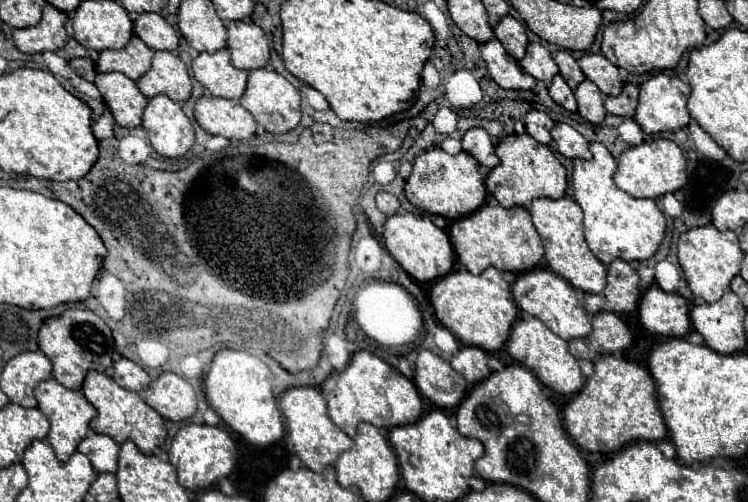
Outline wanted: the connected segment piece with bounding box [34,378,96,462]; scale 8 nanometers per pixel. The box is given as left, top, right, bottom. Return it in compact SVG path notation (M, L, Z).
M54 378L42 380L42 384L38 384L34 394L38 400L38 408L44 412L44 416L50 422L50 434L46 440L54 448L56 458L66 462L76 452L80 440L84 440L88 436L90 420L96 416L96 408L84 398L84 394L80 390L70 390L62 384L58 384Z

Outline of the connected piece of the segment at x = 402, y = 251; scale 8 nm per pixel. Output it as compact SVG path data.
M398 212L386 220L386 248L396 262L416 280L432 282L446 276L454 266L454 250L444 230L432 224L428 216L416 216L412 212Z

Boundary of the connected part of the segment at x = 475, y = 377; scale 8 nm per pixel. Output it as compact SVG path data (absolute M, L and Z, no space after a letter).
M462 346L452 358L450 358L450 366L460 372L470 384L478 384L480 380L484 380L490 370L486 364L488 356L482 348L474 348L474 346Z

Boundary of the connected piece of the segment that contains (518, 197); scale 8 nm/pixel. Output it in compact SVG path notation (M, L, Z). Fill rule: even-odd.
M512 134L506 136L496 147L496 154L500 158L500 164L488 174L486 189L504 208L522 206L528 208L534 198L552 198L558 200L566 193L566 168L556 158L550 146L544 146L536 142L528 134Z

